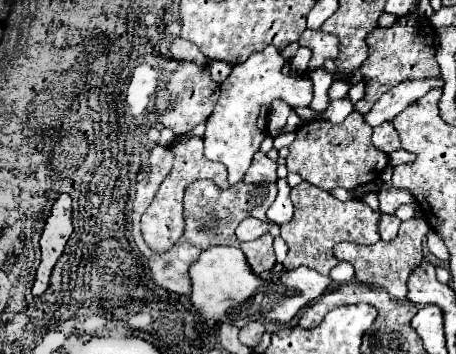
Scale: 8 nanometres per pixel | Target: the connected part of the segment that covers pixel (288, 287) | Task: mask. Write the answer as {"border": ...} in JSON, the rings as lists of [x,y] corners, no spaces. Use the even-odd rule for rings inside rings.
{"border":[[[210,247],[206,249],[194,265],[188,269],[192,283],[190,303],[196,309],[202,323],[232,323],[242,329],[250,321],[278,321],[288,323],[302,307],[312,303],[316,297],[326,293],[330,277],[320,275],[310,267],[298,267],[294,271],[284,271],[280,277],[262,281],[256,277],[246,263],[244,253],[238,247]]]}

